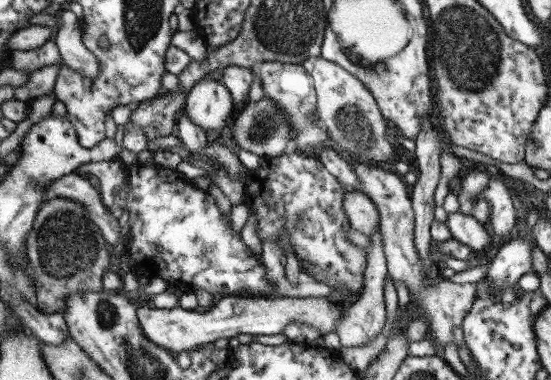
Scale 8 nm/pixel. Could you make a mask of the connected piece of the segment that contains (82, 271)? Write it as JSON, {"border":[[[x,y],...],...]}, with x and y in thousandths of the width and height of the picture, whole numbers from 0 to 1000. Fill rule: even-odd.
{"border":[[[85,518],[71,542],[58,600],[47,661],[65,724],[69,813],[82,829],[102,829],[132,768],[187,766],[187,721],[198,708],[198,676],[207,655],[187,626],[176,589],[165,587],[151,539],[114,518]],[[100,571],[107,582],[100,582]]]}

